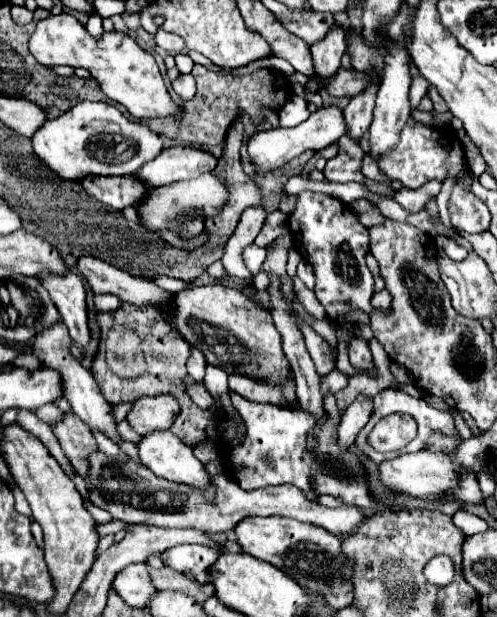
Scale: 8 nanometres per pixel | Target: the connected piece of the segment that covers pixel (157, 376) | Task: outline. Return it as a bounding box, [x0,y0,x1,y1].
[93,304,213,446]

